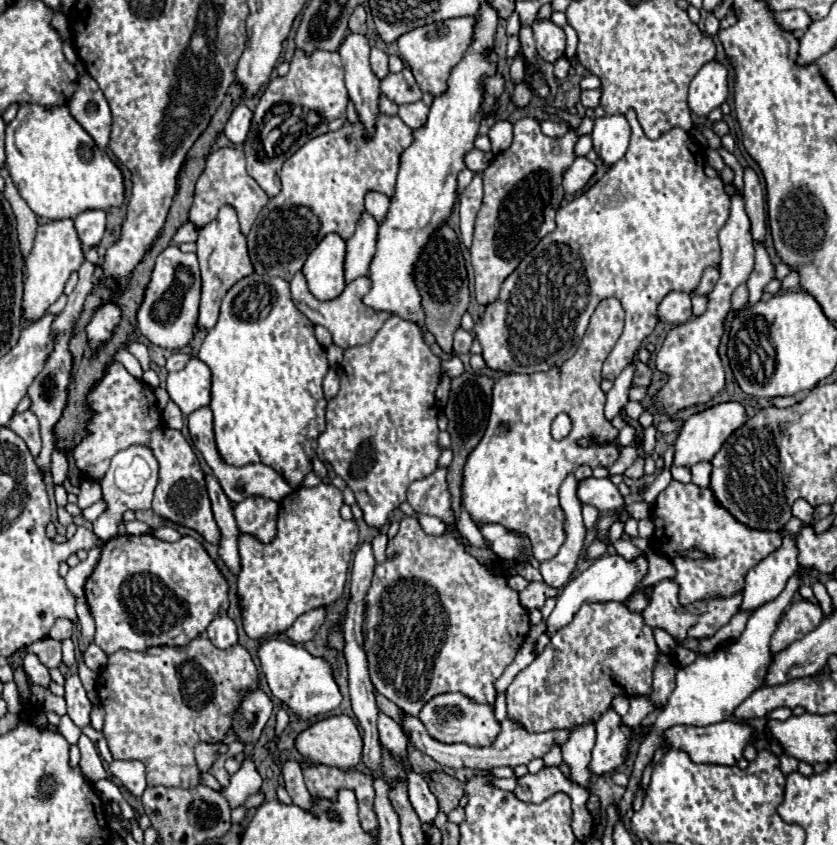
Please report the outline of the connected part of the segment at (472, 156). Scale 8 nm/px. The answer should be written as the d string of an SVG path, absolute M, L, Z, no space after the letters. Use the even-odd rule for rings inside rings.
M472 148L466 156L464 156L464 164L468 170L472 172L484 172L484 168L488 168L488 164L494 160L492 152L482 152L478 148Z

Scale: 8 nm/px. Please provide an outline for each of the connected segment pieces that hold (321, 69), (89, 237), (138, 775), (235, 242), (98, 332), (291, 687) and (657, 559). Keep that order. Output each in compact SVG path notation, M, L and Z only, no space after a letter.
M296 52L290 62L290 72L284 78L276 76L268 82L254 110L248 140L244 142L248 174L258 182L268 198L280 192L278 170L296 150L300 150L308 140L344 126L348 100L344 68L338 52L314 52L312 56Z
M88 210L74 218L74 228L84 246L100 244L106 228L106 214L102 210Z
M112 760L108 772L116 776L132 796L142 796L146 790L146 768L140 760Z
M222 206L216 220L206 224L200 230L198 236L198 260L200 260L200 272L202 272L202 302L200 302L200 318L198 328L214 328L218 320L218 310L224 294L244 276L250 276L254 272L248 250L246 250L246 236L240 230L240 222L236 216L236 210L232 206Z
M104 304L94 312L92 322L86 328L88 342L92 344L92 348L100 348L100 344L104 344L108 336L112 336L112 328L116 328L116 320L120 320L120 308L116 308L116 304Z
M278 638L266 640L258 648L258 656L272 696L282 700L300 720L310 720L318 714L332 712L334 708L340 706L342 694L332 676L332 666L328 664L326 658L312 656L302 646Z
M652 552L652 556L648 556L648 574L642 578L642 586L652 586L660 580L666 580L666 578L672 578L676 572L672 568L672 564L668 564L668 560L658 554L658 552Z

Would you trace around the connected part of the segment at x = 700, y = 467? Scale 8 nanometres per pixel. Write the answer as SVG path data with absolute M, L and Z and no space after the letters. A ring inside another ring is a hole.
M700 462L700 464L694 464L692 466L692 482L700 488L706 488L710 484L710 462Z

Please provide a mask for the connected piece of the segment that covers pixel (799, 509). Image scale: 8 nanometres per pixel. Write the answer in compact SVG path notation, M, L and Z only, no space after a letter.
M796 500L794 502L794 506L792 506L792 514L798 518L798 520L802 520L802 522L806 522L806 524L812 524L814 522L814 508L806 502L806 500Z

